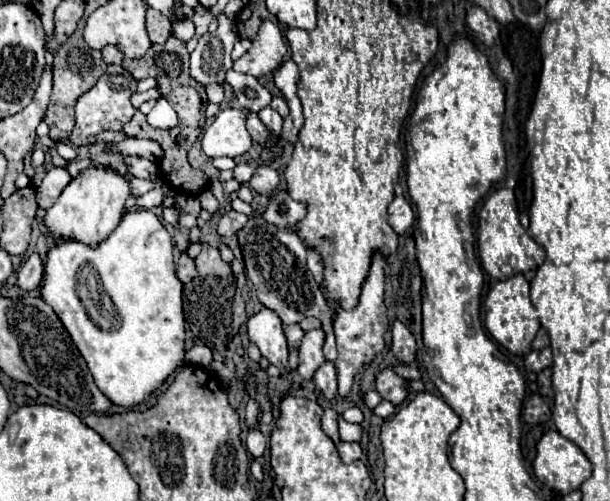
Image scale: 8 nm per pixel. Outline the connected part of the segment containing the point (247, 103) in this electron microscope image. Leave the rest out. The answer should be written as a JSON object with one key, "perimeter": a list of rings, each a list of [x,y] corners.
{"perimeter":[[[233,69],[229,71],[229,75],[225,77],[227,83],[233,87],[235,97],[239,99],[239,105],[247,111],[261,111],[263,107],[269,107],[271,103],[271,93],[257,83],[255,77],[251,75],[237,75]]]}

